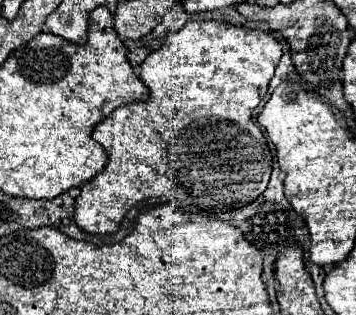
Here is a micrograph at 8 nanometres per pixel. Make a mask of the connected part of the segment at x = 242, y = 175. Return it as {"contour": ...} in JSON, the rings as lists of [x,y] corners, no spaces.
{"contour":[[[219,20],[187,22],[181,30],[170,32],[164,41],[161,48],[157,52],[149,54],[145,58],[145,62],[141,64],[141,80],[145,82],[145,86],[151,92],[149,100],[127,104],[123,108],[113,110],[93,130],[93,140],[99,142],[105,148],[105,152],[109,156],[109,162],[107,162],[107,166],[105,166],[105,170],[101,174],[97,174],[95,178],[91,178],[89,182],[85,182],[81,186],[81,194],[75,200],[75,222],[77,222],[77,226],[81,230],[85,230],[89,234],[115,234],[119,230],[119,224],[125,218],[127,210],[133,208],[137,202],[141,202],[145,198],[151,198],[151,196],[155,196],[155,198],[171,198],[171,204],[175,204],[177,208],[181,208],[185,212],[197,212],[201,216],[205,216],[207,212],[227,212],[227,210],[235,210],[235,206],[249,204],[259,194],[263,194],[263,190],[267,188],[271,168],[273,168],[273,160],[271,160],[267,138],[263,136],[259,126],[255,126],[255,122],[253,122],[253,110],[257,108],[261,98],[265,98],[265,94],[267,94],[269,80],[273,78],[275,66],[277,66],[277,62],[279,62],[279,58],[283,54],[281,44],[273,38],[273,34],[269,30],[259,30],[259,28],[257,30],[245,30],[245,28],[233,26],[229,22],[219,22]]]}

